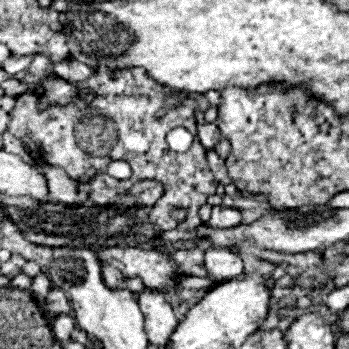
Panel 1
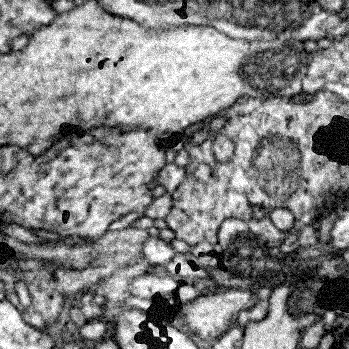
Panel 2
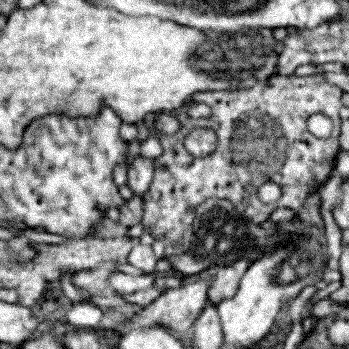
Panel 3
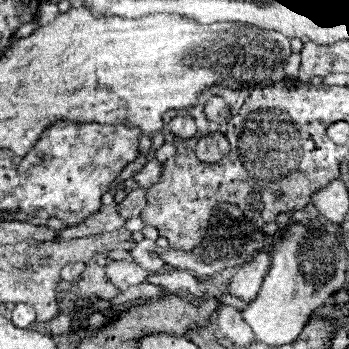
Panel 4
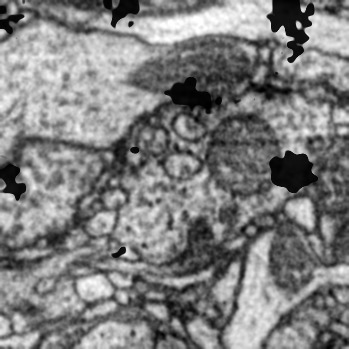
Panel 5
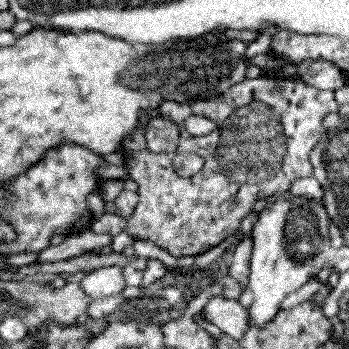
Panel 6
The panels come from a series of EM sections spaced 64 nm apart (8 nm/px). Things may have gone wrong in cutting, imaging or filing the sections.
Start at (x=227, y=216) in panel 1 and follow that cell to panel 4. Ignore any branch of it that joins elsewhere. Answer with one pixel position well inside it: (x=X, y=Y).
(x=143, y=256)

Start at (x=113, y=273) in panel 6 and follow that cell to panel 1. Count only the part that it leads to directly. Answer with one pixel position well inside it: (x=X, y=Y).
(x=221, y=263)

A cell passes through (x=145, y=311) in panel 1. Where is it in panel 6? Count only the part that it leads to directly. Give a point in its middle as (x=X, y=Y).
(x=229, y=315)

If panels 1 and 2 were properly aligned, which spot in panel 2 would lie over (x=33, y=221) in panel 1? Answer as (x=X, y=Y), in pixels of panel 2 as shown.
(x=334, y=264)

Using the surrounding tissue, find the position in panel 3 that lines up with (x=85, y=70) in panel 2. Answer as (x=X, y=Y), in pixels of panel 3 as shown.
(x=59, y=53)

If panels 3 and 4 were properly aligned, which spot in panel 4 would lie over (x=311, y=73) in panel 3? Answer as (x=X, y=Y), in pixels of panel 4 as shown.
(x=329, y=83)

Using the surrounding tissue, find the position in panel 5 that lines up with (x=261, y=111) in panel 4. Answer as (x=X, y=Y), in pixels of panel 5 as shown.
(x=232, y=126)

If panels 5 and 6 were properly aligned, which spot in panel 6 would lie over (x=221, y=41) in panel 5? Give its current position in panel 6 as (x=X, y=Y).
(x=214, y=35)

